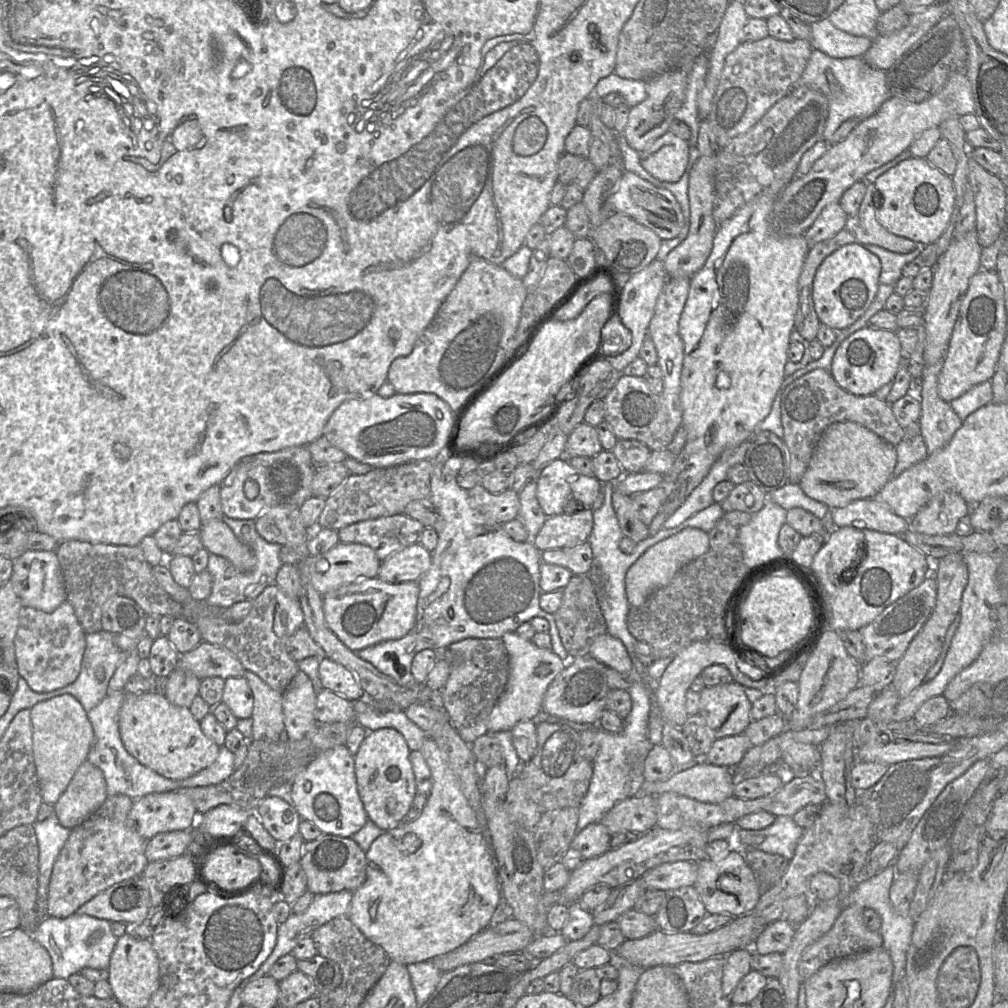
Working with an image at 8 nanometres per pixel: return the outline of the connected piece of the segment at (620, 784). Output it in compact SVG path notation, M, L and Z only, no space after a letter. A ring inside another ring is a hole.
M675 655L657 659L647 667L647 675L651 686L642 681L633 681L627 692L632 700L632 708L624 719L624 728L618 733L610 733L602 729L598 731L599 750L593 760L593 773L588 790L579 806L577 832L591 823L599 823L604 815L618 802L640 792L645 781L643 777L644 761L652 745L649 740L649 714L651 695L655 684L660 680Z

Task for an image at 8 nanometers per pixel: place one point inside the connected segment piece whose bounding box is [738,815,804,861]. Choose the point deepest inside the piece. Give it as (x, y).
(781, 837)

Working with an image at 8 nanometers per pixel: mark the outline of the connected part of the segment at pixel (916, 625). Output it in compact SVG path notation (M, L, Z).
M931 571L922 582L888 605L875 619L860 629L866 646L866 659L877 656L897 662L932 613L937 599L937 580Z

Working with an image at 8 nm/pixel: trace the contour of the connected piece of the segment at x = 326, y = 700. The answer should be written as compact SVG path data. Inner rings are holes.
M327 689L317 691L314 716L318 724L336 722L356 724L354 703Z

